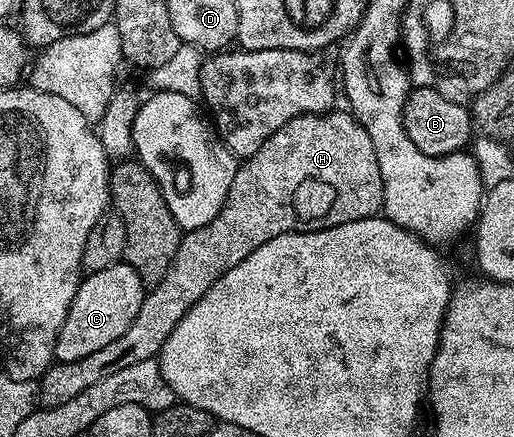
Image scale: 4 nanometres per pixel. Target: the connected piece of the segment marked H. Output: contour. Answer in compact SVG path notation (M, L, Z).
M338 112L305 113L292 119L273 133L254 157L245 158L220 215L204 227L183 232L176 259L172 259L162 282L147 292L132 327L116 343L92 351L84 359L51 365L40 379L41 404L49 407L68 403L100 379L124 371L124 367L155 360L176 323L256 247L285 233L311 233L375 216L382 209L382 175L376 147L353 113Z

